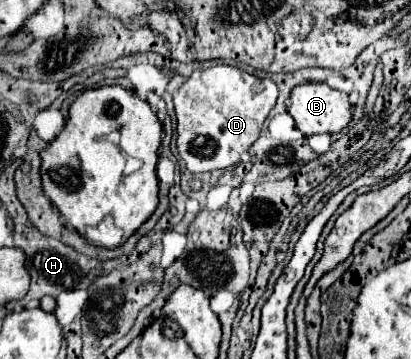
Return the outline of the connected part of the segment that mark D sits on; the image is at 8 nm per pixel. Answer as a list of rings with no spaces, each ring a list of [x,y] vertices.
[[[213,65],[197,69],[173,95],[177,115],[177,151],[191,173],[227,169],[239,163],[239,155],[247,151],[259,137],[263,121],[277,101],[277,85],[271,79],[259,79],[233,65]]]

